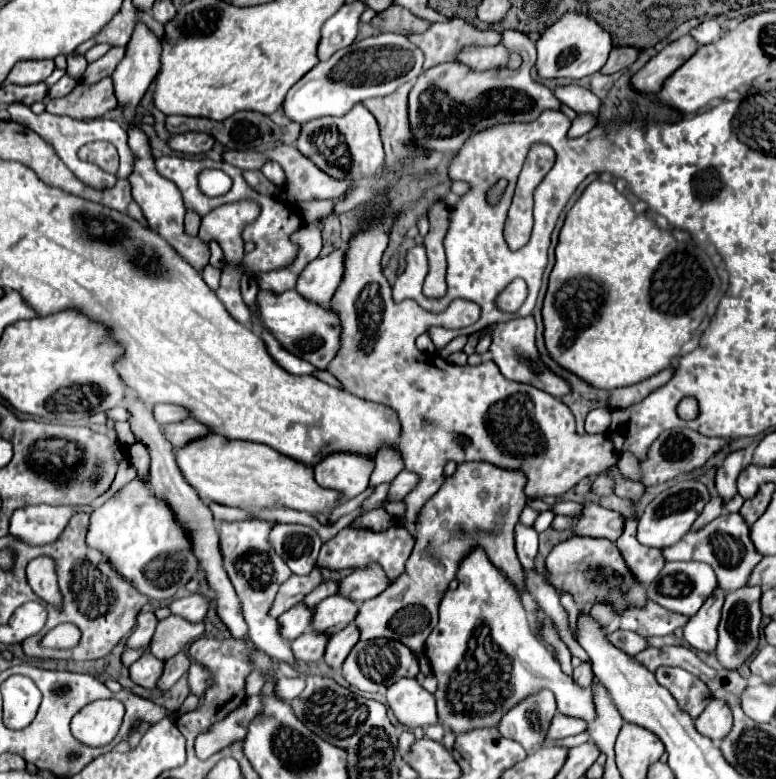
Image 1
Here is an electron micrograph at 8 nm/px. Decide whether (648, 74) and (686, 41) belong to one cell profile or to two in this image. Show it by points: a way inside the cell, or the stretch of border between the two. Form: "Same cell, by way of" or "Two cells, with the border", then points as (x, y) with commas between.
Same cell, by way of (661, 60)

